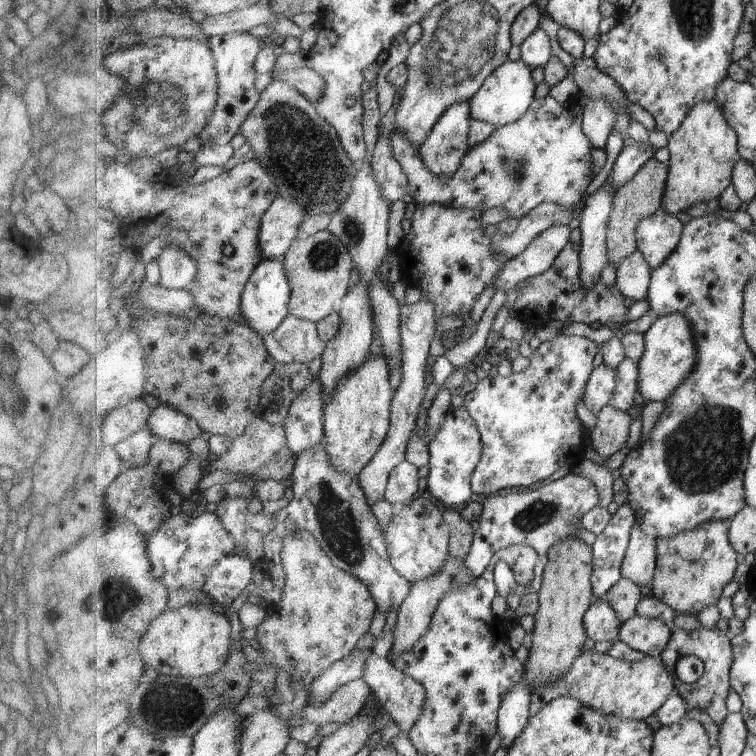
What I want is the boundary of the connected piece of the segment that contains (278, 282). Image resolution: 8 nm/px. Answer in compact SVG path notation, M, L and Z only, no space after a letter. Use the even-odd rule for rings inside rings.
M265 259L257 265L249 277L242 295L242 316L248 325L262 337L277 330L281 323L290 315L289 303L292 298L292 286L283 260Z

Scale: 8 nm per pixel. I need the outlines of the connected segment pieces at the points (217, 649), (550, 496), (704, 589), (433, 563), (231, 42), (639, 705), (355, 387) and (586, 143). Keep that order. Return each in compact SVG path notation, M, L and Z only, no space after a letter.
M185 605L167 609L152 620L140 644L140 651L148 669L155 674L174 677L206 677L225 668L230 659L231 622L225 612L219 612L206 605Z
M569 472L556 481L543 485L536 490L519 490L509 494L488 495L481 498L484 511L474 532L472 550L469 551L464 565L471 574L479 578L488 570L493 554L511 544L531 546L539 556L535 577L529 585L519 585L515 594L525 596L531 592L538 593L544 580L544 570L549 562L552 546L565 539L575 539L575 532L581 527L581 519L587 512L598 506L599 491L596 484L588 478Z
M709 521L674 537L657 540L656 575L651 584L652 595L668 604L677 614L703 614L707 606L717 606L724 588L733 580L739 553L729 536L729 522Z
M416 496L408 505L404 505L399 514L395 515L393 522L385 530L384 537L388 544L388 553L393 566L402 574L410 583L423 581L429 577L435 576L443 570L445 563L450 557L450 539L451 530L444 517L445 508L440 502L433 498L425 499Z
M229 33L228 35L211 37L209 46L216 58L220 90L218 91L218 103L214 115L205 130L198 136L202 148L229 144L241 132L242 124L255 110L257 103L260 102L260 93L255 88L255 80L257 80L259 73L254 67L258 54L263 47L259 38L248 33Z
M590 650L575 660L570 671L561 680L533 689L530 712L536 715L543 707L549 705L559 697L573 697L580 700L585 706L597 709L605 715L613 715L625 720L647 720L649 716L656 714L661 706L665 704L669 695L677 690L676 682L677 678L673 674L673 671L669 670L661 658L647 655L640 661L626 661L612 657L609 653L599 654L595 650Z
M372 356L357 371L349 373L344 379L340 380L339 386L333 395L333 400L324 407L325 422L324 436L327 439L326 449L331 464L341 473L349 473L351 476L358 477L364 468L372 462L381 445L388 438L391 424L392 400L396 394L392 387L391 368L389 368L383 356Z
M551 96L534 100L523 118L496 128L491 138L475 148L470 148L469 154L462 160L461 168L452 177L433 174L421 158L419 148L404 133L395 131L390 134L392 155L401 163L409 179L409 194L415 204L442 204L449 209L470 212L485 212L497 207L509 211L511 217L521 219L545 201L573 206L584 199L595 172L591 161L593 146L583 130L583 116L584 109L577 103L576 97L564 103L557 102Z

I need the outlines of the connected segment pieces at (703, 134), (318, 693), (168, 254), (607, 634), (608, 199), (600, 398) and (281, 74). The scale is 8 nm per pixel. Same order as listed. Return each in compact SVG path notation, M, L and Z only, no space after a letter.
M703 101L693 107L679 130L668 137L666 148L670 163L663 208L673 216L701 202L713 205L731 186L734 168L741 158L737 133L715 101Z
M370 648L353 651L348 657L333 664L321 677L315 679L308 690L308 704L321 706L333 696L335 690L342 684L363 679L366 662L372 655L372 650Z
M177 245L165 247L157 259L161 267L159 284L168 289L190 288L198 273L198 262Z
M596 599L584 616L584 625L588 637L594 642L619 640L620 628L623 626L615 609L605 600Z
M607 181L584 199L584 209L578 214L581 232L581 282L591 289L602 280L608 259L608 222L613 210L614 194Z
M602 363L594 368L592 376L588 380L583 402L596 417L613 398L618 379L617 373L617 369L610 369L605 363Z
M307 66L289 70L274 70L270 73L273 80L277 79L291 85L295 90L303 93L310 101L316 103L326 87L323 75Z

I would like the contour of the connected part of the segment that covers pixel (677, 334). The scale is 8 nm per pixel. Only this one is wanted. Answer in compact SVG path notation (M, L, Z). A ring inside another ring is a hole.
M681 313L659 317L644 333L644 337L645 350L638 362L638 389L642 402L666 402L696 367L698 352L692 322Z

